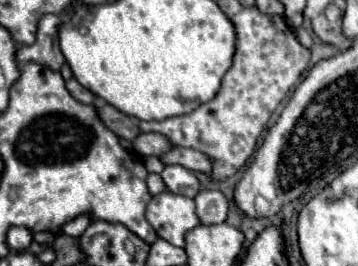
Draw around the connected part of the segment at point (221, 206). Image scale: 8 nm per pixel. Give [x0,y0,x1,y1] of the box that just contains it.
[196,191,228,225]

